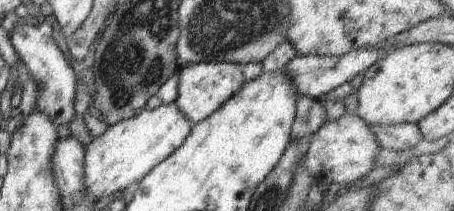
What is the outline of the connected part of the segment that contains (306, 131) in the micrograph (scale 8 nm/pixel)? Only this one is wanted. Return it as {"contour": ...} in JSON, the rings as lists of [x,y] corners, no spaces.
{"contour":[[[298,95],[295,122],[293,122],[292,138],[294,140],[307,138],[319,130],[328,120],[325,108],[318,98],[307,95]]]}

